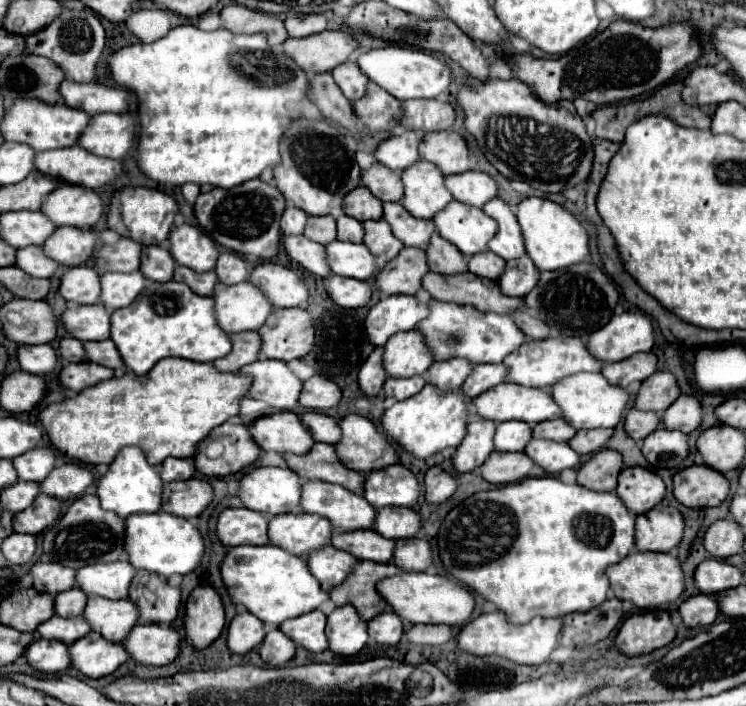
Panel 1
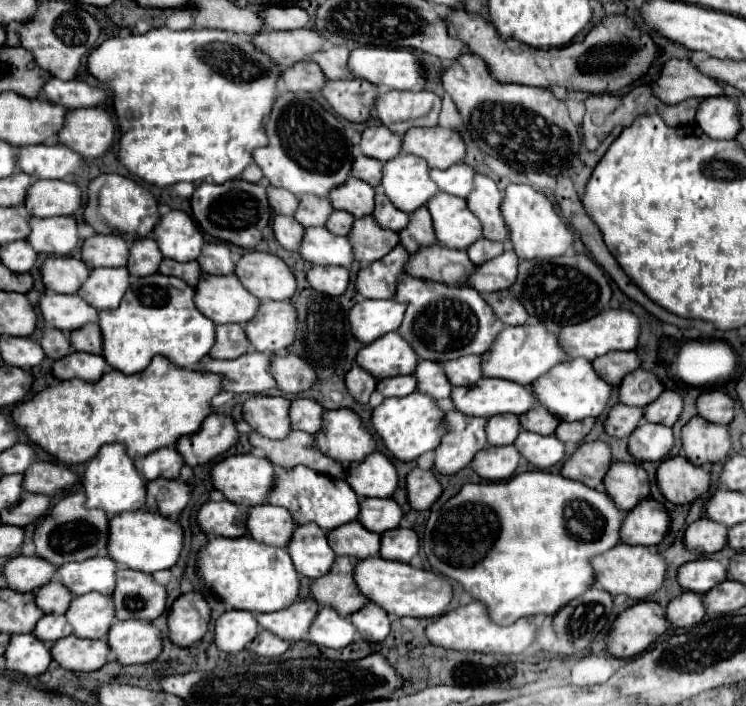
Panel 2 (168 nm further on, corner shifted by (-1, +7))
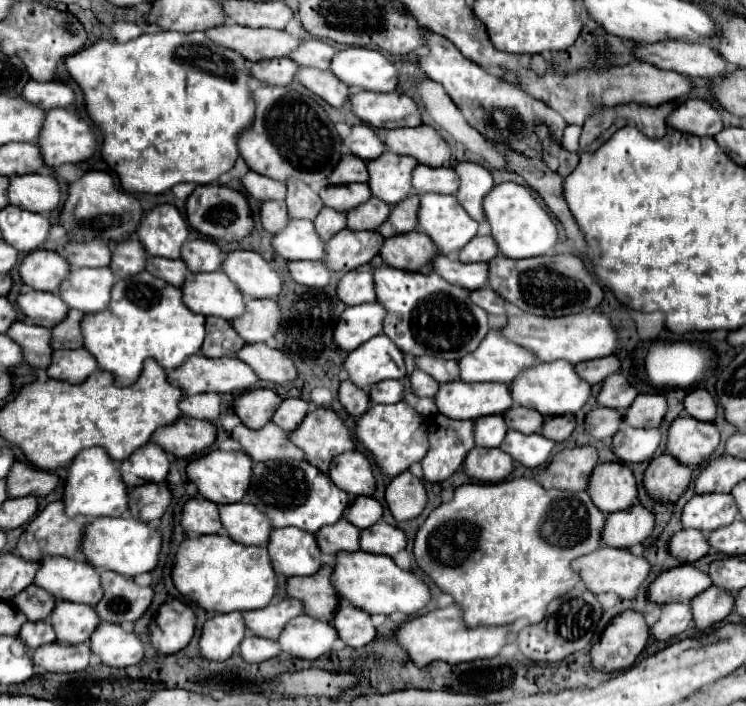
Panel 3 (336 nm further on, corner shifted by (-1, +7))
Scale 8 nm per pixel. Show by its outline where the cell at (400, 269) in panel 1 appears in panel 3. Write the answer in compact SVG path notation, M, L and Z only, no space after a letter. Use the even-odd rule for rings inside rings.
M373 263L361 265L359 269L353 269L353 271L345 273L339 281L339 287L337 287L339 299L345 305L359 305L359 303L375 301L377 295L375 295L373 273L375 273Z

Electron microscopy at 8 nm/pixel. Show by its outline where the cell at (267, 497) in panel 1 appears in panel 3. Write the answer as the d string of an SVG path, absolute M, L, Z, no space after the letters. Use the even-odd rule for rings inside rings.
M219 449L191 461L187 467L187 475L199 487L199 493L205 499L215 501L217 505L239 503L251 485L251 471L253 471L253 459L247 453L243 453L243 451L227 453L227 451L219 451Z

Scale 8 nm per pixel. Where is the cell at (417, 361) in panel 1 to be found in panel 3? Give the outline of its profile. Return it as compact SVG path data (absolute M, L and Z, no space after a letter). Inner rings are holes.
M381 333L351 351L343 363L343 369L355 385L369 391L377 381L403 379L405 355L385 333Z

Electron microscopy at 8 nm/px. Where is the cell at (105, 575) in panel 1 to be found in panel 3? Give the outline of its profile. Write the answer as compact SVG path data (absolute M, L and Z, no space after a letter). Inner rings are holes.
M47 557L47 561L41 561L35 585L47 589L61 601L97 605L103 599L99 569L79 559Z

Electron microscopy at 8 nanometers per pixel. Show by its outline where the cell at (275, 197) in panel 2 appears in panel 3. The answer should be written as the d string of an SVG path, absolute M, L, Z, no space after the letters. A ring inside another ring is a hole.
M253 171L243 177L243 187L251 197L259 201L283 201L287 197L287 187L283 183L271 181L269 177L261 177Z

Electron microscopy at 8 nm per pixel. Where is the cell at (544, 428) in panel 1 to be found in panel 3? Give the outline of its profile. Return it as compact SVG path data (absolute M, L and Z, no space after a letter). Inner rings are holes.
M513 407L507 413L503 413L507 427L513 427L515 431L521 431L525 435L539 433L543 429L545 417L541 413L535 413L535 409L523 409L523 407Z

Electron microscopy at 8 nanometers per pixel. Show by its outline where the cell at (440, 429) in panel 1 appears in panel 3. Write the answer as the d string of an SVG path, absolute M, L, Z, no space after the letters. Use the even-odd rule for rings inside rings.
M405 401L395 405L371 405L369 411L357 421L357 437L375 457L381 471L389 477L407 471L411 463L421 461L429 451L429 437L423 417Z

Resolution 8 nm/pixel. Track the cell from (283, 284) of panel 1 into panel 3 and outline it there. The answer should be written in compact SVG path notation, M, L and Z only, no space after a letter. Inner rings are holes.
M233 251L223 261L223 271L239 285L241 293L249 299L275 299L283 281L279 273L257 251Z

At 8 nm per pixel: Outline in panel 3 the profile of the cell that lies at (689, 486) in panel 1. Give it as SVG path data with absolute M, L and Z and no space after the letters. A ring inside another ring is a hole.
M665 453L649 463L643 475L643 485L655 501L675 503L687 491L691 477L693 471L687 465Z

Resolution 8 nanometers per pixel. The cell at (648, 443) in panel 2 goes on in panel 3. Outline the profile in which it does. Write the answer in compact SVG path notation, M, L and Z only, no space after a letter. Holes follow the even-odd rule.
M621 427L615 433L611 451L623 463L641 463L653 459L657 447L661 445L661 431L659 429L635 429L635 427Z

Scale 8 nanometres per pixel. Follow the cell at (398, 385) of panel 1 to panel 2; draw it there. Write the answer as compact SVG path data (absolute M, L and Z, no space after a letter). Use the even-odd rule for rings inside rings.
M397 375L397 377L377 381L377 391L383 397L405 397L405 395L413 393L415 387L417 387L417 383L415 383L413 375Z

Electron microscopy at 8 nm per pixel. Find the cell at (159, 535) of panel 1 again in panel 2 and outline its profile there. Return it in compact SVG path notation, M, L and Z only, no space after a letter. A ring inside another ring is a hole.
M139 509L131 513L119 513L109 519L107 553L121 567L129 567L135 571L145 571L145 573L171 569L179 559L181 545L183 545L181 527L159 513Z

